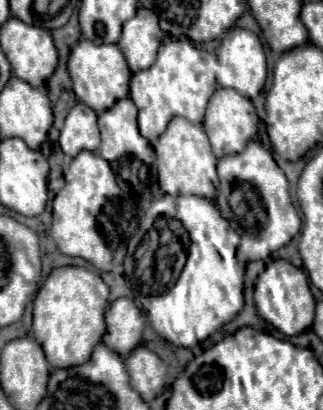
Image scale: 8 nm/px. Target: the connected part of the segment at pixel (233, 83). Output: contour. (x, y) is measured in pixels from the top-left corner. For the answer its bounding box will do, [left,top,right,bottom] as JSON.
[216,28,266,98]

